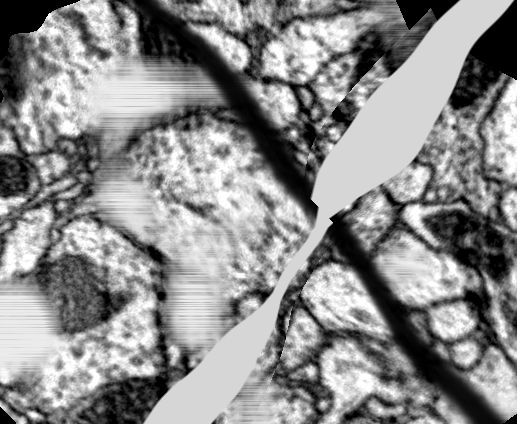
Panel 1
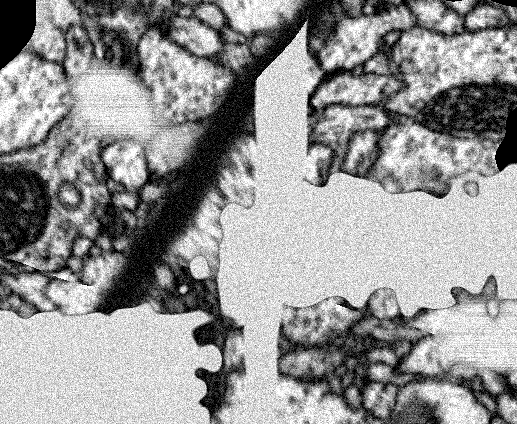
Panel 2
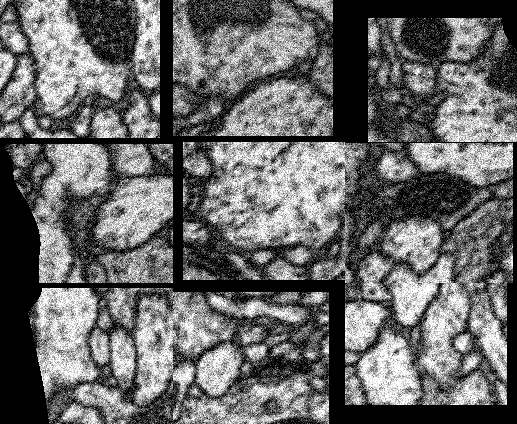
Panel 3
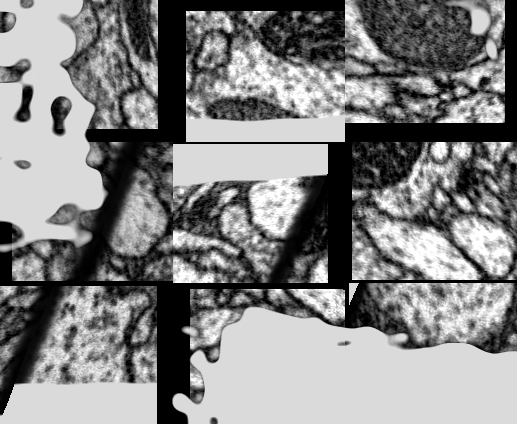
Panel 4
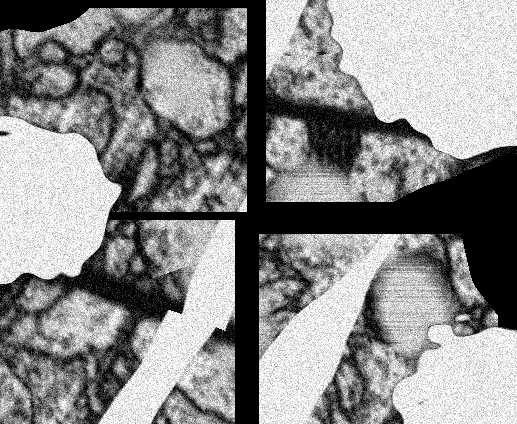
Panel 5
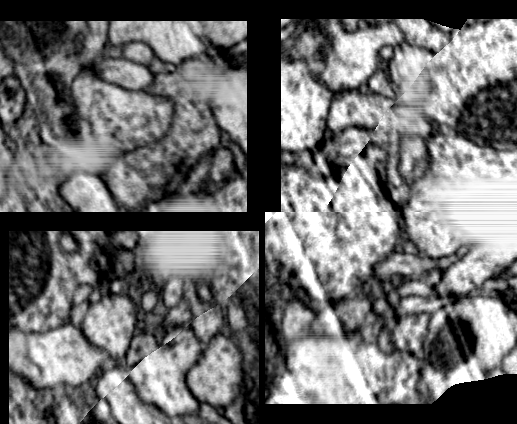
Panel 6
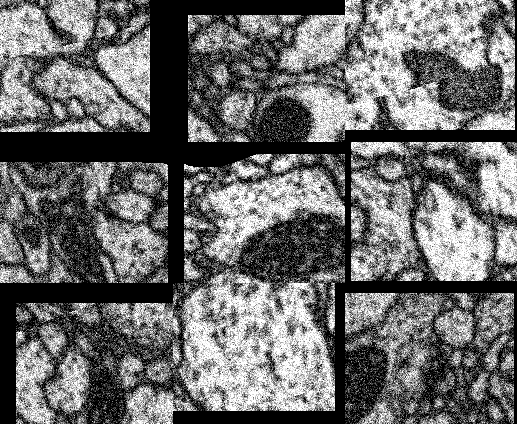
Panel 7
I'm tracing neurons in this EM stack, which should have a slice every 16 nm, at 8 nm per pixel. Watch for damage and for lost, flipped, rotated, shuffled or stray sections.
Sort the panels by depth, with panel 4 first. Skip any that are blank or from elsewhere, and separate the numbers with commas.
4, 5, 2, 6, 1, 3, 7

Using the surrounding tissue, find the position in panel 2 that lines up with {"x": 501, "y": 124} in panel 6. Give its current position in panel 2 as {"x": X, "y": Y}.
{"x": 466, "y": 115}

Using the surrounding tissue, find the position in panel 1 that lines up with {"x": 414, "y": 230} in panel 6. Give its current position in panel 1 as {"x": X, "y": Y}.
{"x": 108, "y": 232}

